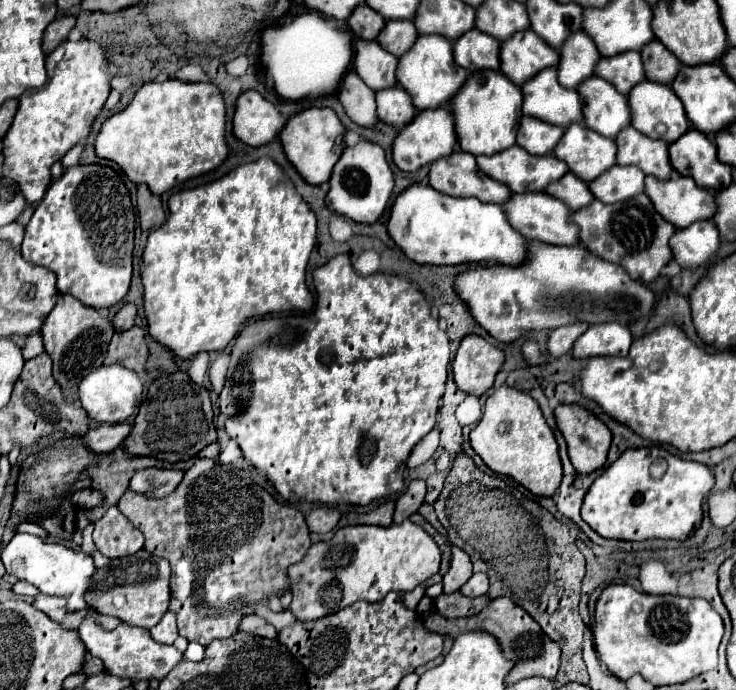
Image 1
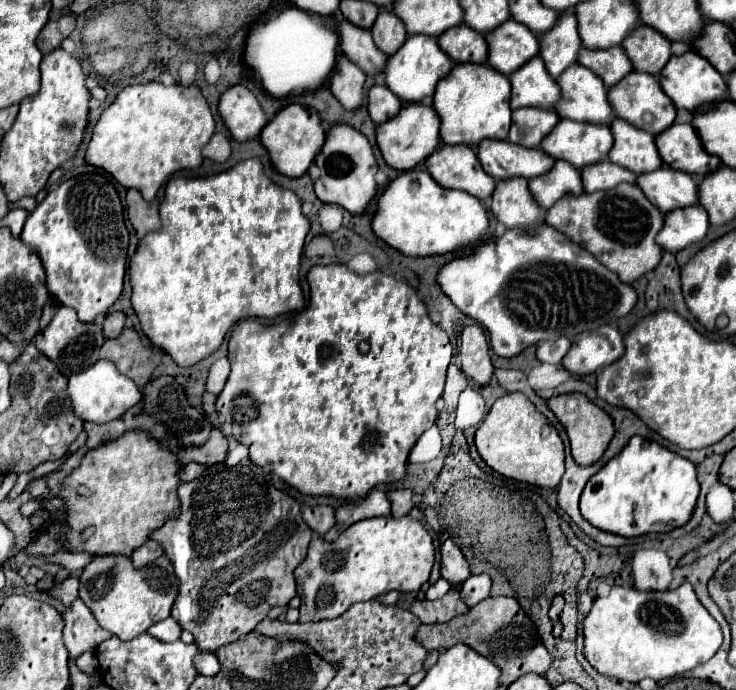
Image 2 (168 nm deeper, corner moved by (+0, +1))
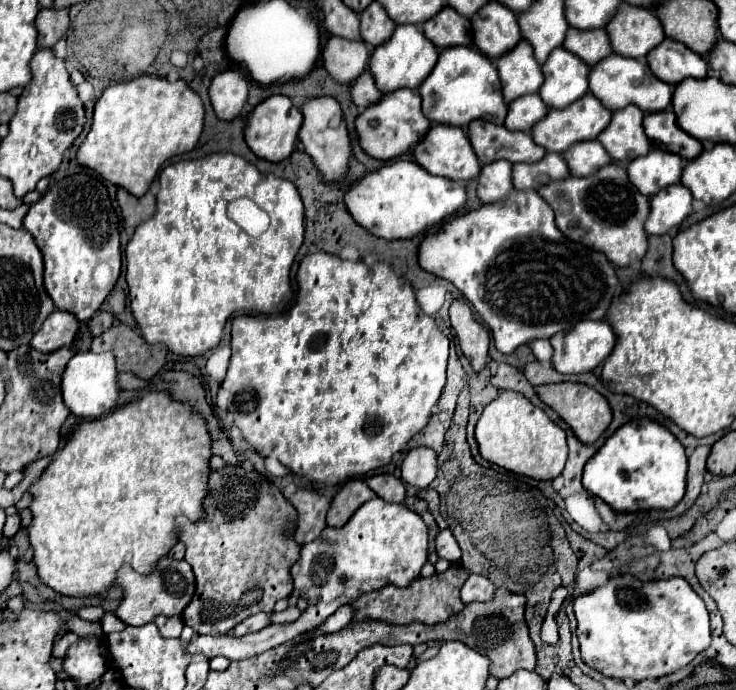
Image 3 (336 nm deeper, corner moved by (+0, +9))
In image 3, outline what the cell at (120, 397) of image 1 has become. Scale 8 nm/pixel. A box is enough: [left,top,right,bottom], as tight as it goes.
[62,353,118,419]

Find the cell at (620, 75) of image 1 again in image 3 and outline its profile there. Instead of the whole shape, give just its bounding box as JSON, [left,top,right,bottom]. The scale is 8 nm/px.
[562,27,612,67]

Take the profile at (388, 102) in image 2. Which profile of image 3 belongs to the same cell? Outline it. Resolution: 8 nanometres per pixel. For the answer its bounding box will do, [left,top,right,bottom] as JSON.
[350,71,382,109]

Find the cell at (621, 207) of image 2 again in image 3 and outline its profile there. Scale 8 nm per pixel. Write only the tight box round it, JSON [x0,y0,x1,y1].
[538,163,650,267]

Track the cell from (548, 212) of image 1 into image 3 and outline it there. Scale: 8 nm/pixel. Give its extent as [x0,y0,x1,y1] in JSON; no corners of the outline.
[476,159,512,203]

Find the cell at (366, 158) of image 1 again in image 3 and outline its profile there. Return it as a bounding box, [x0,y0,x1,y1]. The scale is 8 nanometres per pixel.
[298,97,352,181]

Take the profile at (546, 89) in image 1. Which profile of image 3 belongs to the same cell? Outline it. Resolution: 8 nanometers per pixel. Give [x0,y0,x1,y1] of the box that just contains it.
[496,41,544,103]

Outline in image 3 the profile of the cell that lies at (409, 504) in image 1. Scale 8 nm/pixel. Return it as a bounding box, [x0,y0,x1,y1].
[366,475,406,503]

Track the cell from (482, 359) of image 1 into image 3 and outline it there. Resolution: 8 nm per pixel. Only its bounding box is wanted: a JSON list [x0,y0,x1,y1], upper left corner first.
[450,299,490,371]

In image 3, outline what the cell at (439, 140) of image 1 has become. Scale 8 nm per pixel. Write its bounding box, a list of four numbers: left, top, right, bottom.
[354,89,430,159]

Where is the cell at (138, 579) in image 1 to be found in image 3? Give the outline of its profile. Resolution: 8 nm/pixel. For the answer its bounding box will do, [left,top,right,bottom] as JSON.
[116,557,196,625]

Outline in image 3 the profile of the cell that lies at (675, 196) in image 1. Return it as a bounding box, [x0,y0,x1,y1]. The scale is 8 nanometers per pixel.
[628,149,682,195]

